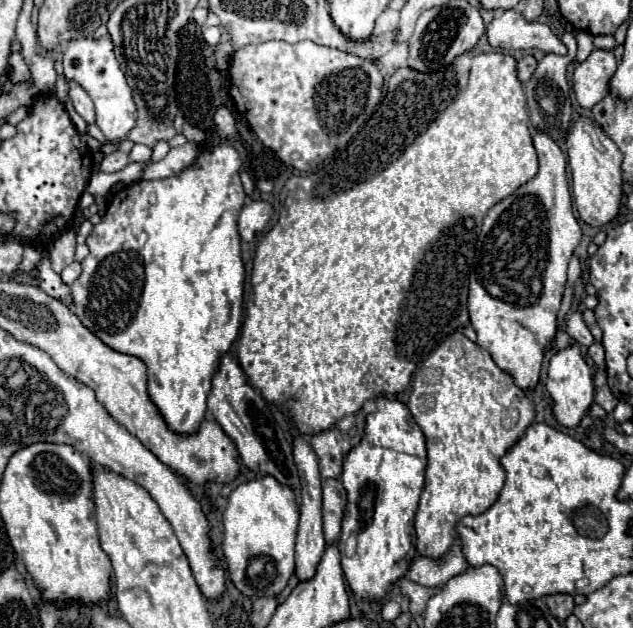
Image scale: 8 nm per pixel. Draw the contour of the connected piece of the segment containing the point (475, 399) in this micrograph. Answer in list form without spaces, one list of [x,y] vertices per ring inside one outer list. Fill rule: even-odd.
[[[454,333],[446,337],[442,345],[438,345],[422,363],[422,367],[414,373],[414,385],[412,395],[408,399],[408,407],[412,411],[414,421],[422,427],[428,445],[426,487],[420,497],[420,507],[414,519],[416,551],[422,557],[440,559],[458,539],[458,521],[466,515],[480,515],[498,499],[506,481],[506,471],[502,471],[500,459],[534,421],[534,403],[532,397],[514,383],[514,377],[510,373],[504,373],[494,363],[486,349],[472,343],[462,333]]]

